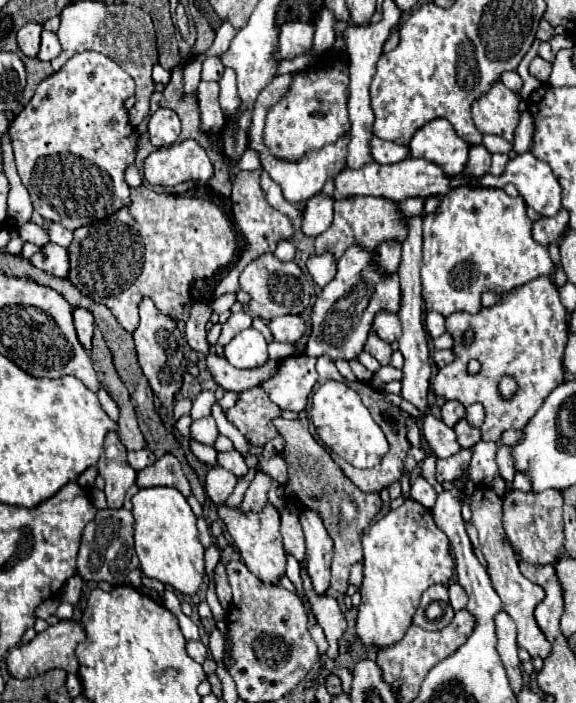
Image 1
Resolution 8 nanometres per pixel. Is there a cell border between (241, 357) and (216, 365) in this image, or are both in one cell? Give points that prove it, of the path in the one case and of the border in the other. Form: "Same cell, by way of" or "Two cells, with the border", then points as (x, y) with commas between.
Two cells, with the border (223, 357), (232, 366), (241, 369), (259, 368), (264, 366), (269, 359)

